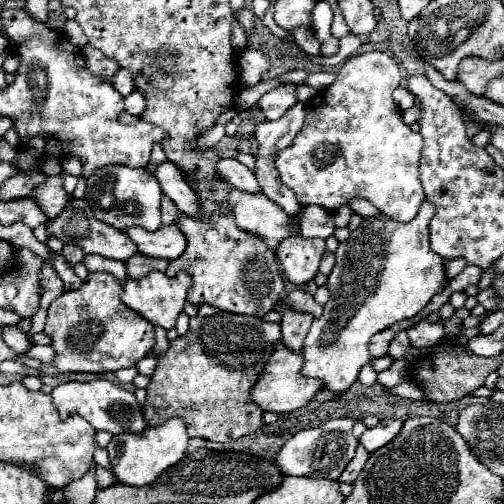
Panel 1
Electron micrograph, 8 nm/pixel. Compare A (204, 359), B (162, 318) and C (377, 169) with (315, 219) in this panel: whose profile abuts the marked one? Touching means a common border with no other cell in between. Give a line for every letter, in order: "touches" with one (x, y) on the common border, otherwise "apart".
A: apart
B: apart
C: touches (319, 207)

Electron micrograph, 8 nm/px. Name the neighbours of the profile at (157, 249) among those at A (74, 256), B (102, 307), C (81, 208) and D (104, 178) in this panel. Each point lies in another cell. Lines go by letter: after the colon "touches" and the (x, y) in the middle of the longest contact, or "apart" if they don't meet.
A: apart
B: apart
C: touches (131, 241)
D: touches (143, 227)

